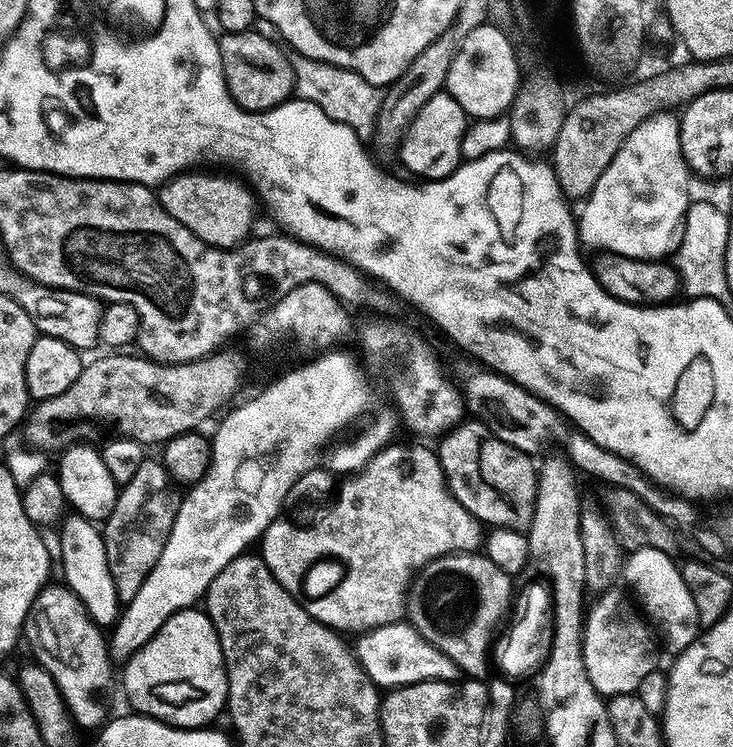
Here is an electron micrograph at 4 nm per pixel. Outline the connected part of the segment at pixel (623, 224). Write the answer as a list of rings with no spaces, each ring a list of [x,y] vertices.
[[[671,111],[659,112],[650,118],[646,118],[642,122],[642,126],[634,129],[626,138],[626,142],[622,142],[618,154],[614,154],[610,166],[606,166],[606,170],[602,170],[602,178],[598,178],[594,190],[583,201],[582,207],[584,209],[578,212],[578,239],[581,245],[588,247],[589,244],[592,250],[613,252],[614,254],[622,254],[630,258],[638,258],[639,260],[663,261],[665,258],[668,258],[668,255],[671,257],[680,248],[685,233],[685,216],[688,213],[688,207],[690,205],[690,197],[688,198],[688,176],[690,177],[690,169],[682,154],[679,119]]]

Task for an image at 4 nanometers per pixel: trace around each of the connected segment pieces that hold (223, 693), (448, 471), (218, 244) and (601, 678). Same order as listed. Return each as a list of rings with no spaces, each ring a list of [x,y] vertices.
[[[193,606],[174,613],[123,665],[124,692],[141,716],[153,716],[173,728],[211,725],[228,702],[228,675],[222,646],[207,611]]]
[[[468,418],[439,441],[438,455],[448,489],[481,525],[492,528],[527,529],[534,518],[538,464],[529,453],[495,436],[487,423]]]
[[[208,170],[181,172],[179,176],[159,185],[160,204],[170,214],[170,218],[178,218],[190,234],[202,238],[209,248],[234,248],[249,239],[252,219],[256,216],[257,203],[245,183],[228,174],[211,176]]]
[[[609,590],[599,593],[595,597],[596,605],[589,607],[584,622],[584,665],[586,674],[594,686],[594,690],[605,698],[621,696],[627,692],[635,693],[636,687],[646,678],[646,674],[657,671],[656,646],[654,632],[646,623],[645,617],[638,611],[637,605],[627,600],[617,590]]]

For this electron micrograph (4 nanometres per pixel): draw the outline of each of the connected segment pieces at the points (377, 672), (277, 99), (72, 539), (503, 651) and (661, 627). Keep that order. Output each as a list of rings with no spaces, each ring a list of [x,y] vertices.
[[[408,622],[387,624],[381,628],[374,628],[359,637],[354,644],[356,657],[366,670],[369,678],[381,690],[401,688],[403,684],[417,684],[427,680],[450,680],[453,682],[461,679],[460,667],[449,656],[442,654],[438,646],[426,642],[417,628]]]
[[[256,31],[223,33],[219,37],[220,57],[222,74],[234,102],[251,112],[265,112],[268,108],[276,108],[279,104],[293,99],[296,75],[289,53],[271,35],[263,36]]]
[[[75,514],[65,515],[63,519],[59,521],[58,529],[59,528],[60,556],[58,552],[58,568],[64,571],[64,577],[62,577],[63,583],[80,599],[82,606],[86,606],[86,610],[95,624],[101,626],[111,626],[115,624],[117,616],[119,616],[122,611],[122,605],[114,590],[114,578],[110,578],[110,566],[106,562],[106,546],[104,545],[103,531],[85,516],[77,516]]]
[[[538,580],[526,585],[514,600],[518,610],[516,618],[505,634],[502,642],[497,641],[494,646],[494,662],[496,662],[505,677],[519,680],[522,676],[531,677],[543,667],[548,659],[553,644],[553,630],[555,628],[555,612],[553,610],[552,595],[549,587]]]
[[[656,548],[638,549],[627,555],[622,578],[636,592],[641,611],[653,626],[661,643],[664,642],[667,650],[672,652],[671,655],[676,656],[696,640],[700,627],[694,600],[682,581],[679,567],[676,568],[672,561],[671,555]]]

